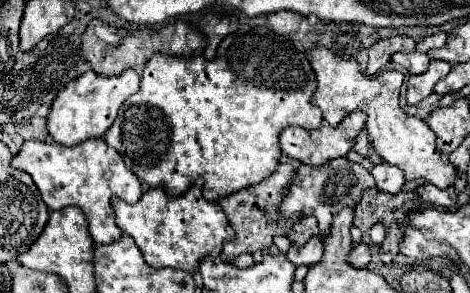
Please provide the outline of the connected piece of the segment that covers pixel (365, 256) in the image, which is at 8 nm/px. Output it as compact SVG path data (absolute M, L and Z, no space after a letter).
M358 243L350 255L348 255L348 263L350 265L356 265L356 267L366 267L370 263L370 247L366 243Z

